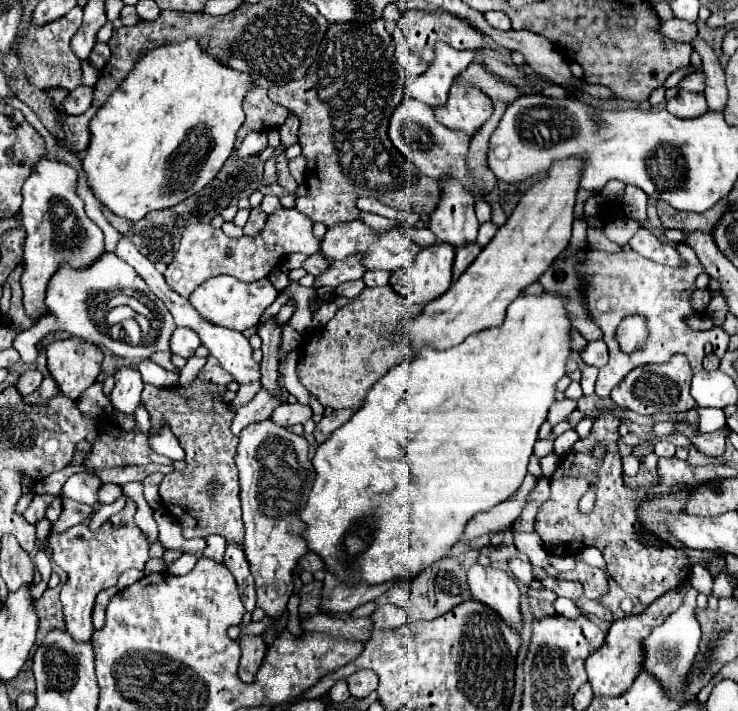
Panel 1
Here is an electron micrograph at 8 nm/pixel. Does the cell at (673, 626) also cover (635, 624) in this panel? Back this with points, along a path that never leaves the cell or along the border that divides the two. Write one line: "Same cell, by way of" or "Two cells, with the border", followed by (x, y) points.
Two cells, with the border (643, 670), (643, 640), (656, 627), (663, 625), (664, 621), (682, 606), (688, 591), (691, 591), (691, 588), (693, 588)

